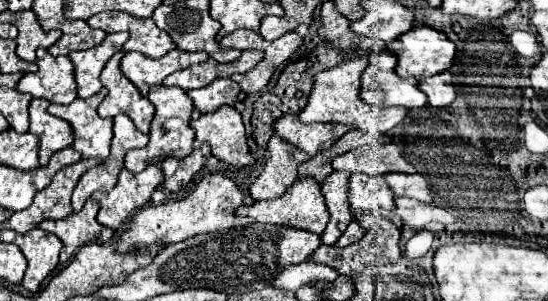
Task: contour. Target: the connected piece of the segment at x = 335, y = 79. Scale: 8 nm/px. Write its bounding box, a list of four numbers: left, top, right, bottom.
[298,57,406,137]

